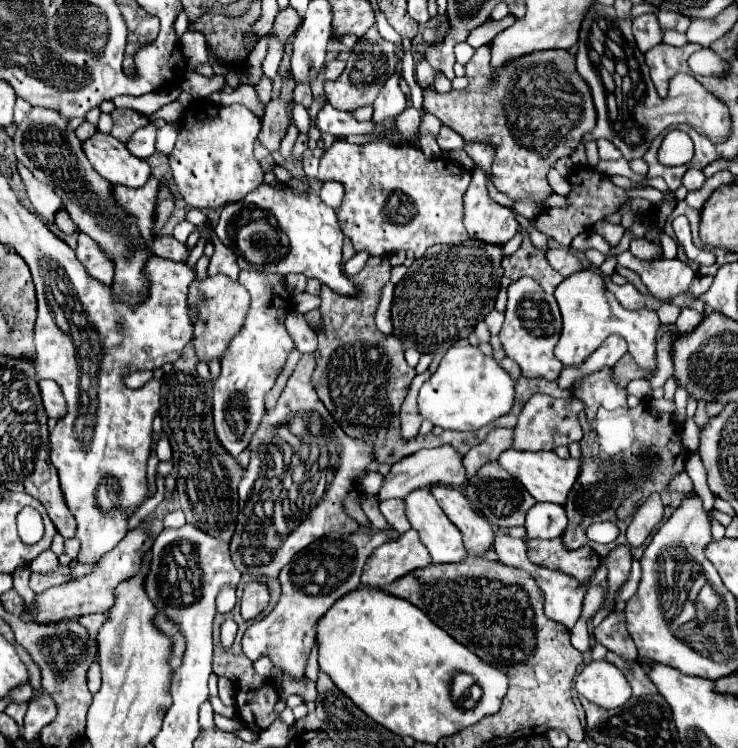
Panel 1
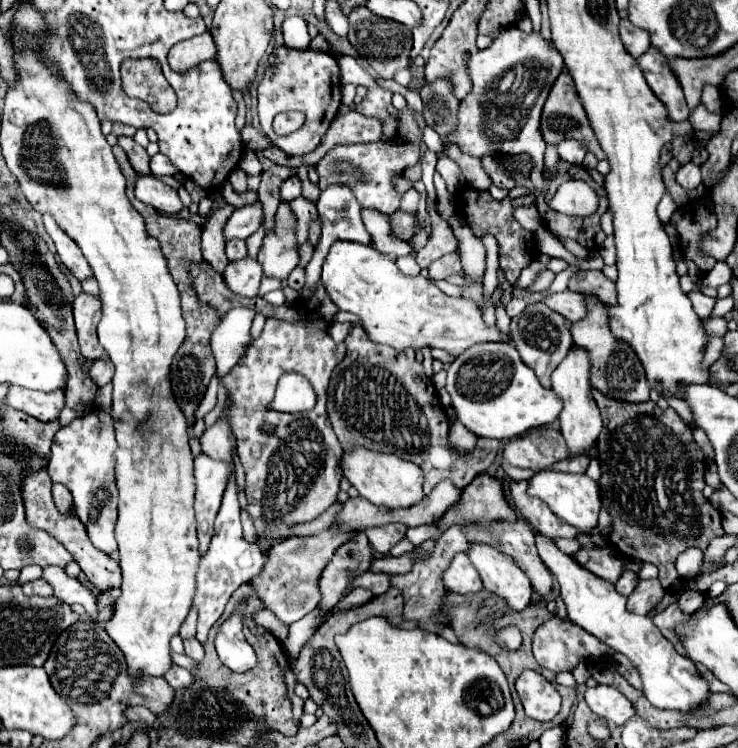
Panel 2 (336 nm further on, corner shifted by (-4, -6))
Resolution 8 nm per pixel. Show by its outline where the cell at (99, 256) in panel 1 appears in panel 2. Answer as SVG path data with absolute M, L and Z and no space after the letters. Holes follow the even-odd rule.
M82 292L74 298L72 308L74 308L74 320L76 320L76 332L78 332L82 356L90 360L102 358L104 348L98 344L98 336L96 336L96 322L100 316L100 298Z

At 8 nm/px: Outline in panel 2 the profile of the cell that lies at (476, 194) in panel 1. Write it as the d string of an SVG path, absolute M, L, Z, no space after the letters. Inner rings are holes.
M458 252L446 254L444 258L438 258L436 262L432 262L432 266L428 266L428 272L430 272L430 278L434 278L434 280L442 280L442 278L448 278L452 274L466 278L462 264L460 264L460 258L458 258Z

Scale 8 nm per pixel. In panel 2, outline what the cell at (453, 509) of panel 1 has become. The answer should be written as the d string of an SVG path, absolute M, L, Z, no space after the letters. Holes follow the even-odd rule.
M478 542L470 544L466 556L478 570L486 590L504 598L514 610L522 610L528 606L532 598L532 586L524 570L520 570L520 566L512 562L512 558L508 558L494 546Z

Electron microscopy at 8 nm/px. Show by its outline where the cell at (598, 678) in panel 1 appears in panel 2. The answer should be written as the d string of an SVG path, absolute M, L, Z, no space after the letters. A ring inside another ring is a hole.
M606 684L586 688L584 700L598 718L612 722L616 726L626 724L636 714L630 700L624 694L620 694L616 688Z

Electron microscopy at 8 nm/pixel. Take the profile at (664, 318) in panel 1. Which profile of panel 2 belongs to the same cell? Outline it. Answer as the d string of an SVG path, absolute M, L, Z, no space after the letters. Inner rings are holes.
M694 288L694 290L688 294L688 298L690 298L692 306L694 306L694 312L696 312L700 318L708 318L710 312L712 312L712 308L714 308L714 304L716 304L714 298L704 296L698 288Z

